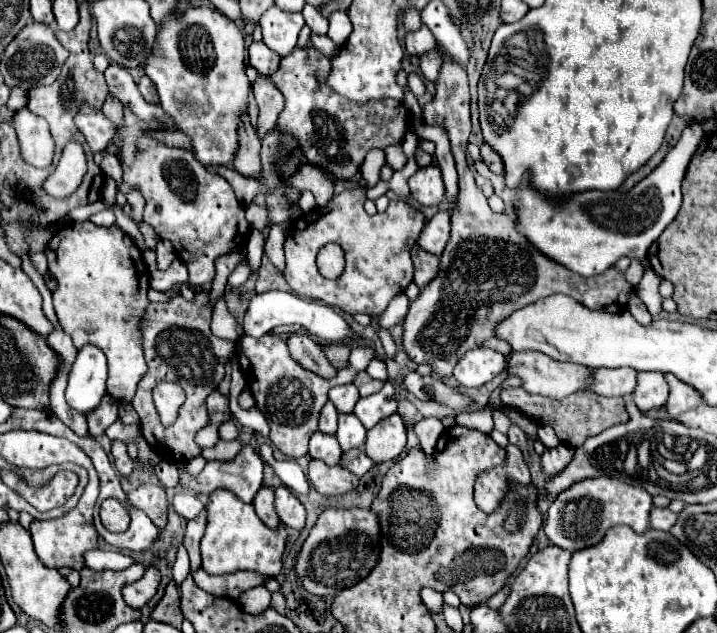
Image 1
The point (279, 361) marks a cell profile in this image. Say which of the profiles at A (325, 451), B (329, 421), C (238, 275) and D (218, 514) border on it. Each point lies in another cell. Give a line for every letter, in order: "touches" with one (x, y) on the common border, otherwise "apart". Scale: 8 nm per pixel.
A: touches (309, 440)
B: touches (319, 414)
C: apart
D: apart

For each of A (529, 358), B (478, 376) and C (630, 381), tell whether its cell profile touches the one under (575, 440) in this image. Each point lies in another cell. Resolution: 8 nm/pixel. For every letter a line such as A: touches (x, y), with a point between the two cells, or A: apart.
A: touches (575, 392)
B: apart
C: touches (604, 396)

